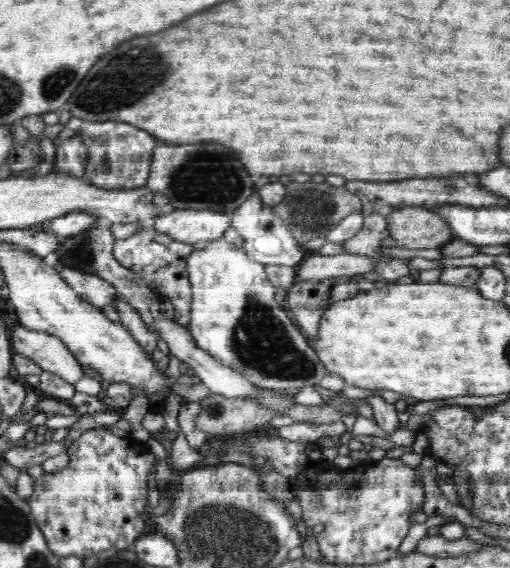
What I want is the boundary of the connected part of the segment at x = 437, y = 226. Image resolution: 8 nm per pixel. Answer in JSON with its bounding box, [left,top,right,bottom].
[386,207,452,250]

